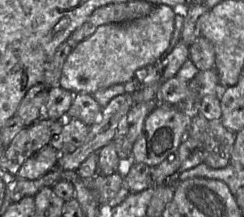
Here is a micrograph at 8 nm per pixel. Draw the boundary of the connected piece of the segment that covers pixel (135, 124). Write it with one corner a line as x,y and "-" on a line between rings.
152,100
134,104
121,119
111,142
114,143
117,154
124,163
131,161
132,148
143,132
145,119
158,103
158,100

